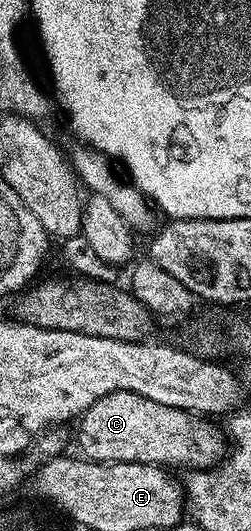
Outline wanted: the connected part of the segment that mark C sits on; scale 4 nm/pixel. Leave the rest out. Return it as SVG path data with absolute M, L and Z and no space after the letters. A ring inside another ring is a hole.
M120 390L95 400L95 404L91 404L91 408L81 415L76 423L77 446L82 450L78 451L90 462L148 462L162 468L182 466L185 472L207 470L216 467L227 454L226 435L222 427L220 430L213 422L216 421L191 414L188 410L155 404L155 400L147 400L147 396Z

